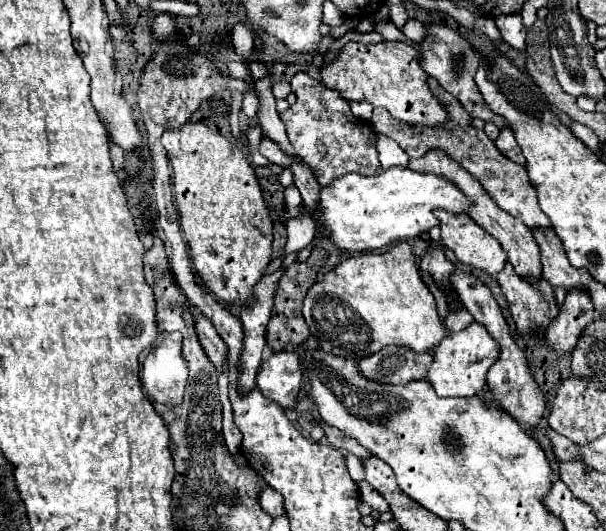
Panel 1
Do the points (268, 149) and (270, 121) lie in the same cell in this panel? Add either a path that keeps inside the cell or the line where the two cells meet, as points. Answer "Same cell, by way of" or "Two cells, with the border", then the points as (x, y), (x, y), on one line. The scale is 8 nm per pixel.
Two cells, with the border (264, 137), (269, 138), (273, 140), (275, 143), (277, 143), (279, 147), (282, 149), (282, 151), (288, 154), (289, 156), (295, 157)

